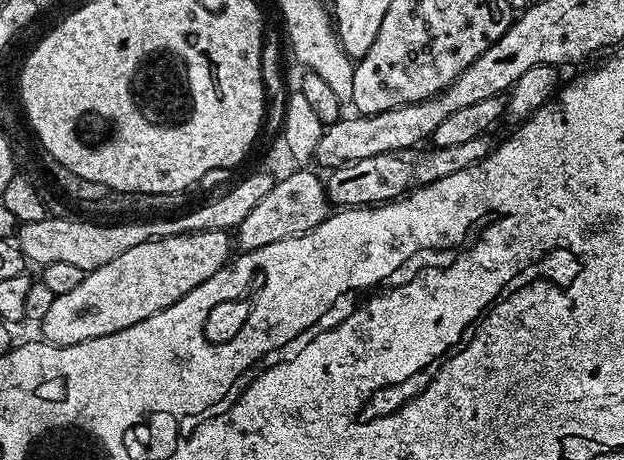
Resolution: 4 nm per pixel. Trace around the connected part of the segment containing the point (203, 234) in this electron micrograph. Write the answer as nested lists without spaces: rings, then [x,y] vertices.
[[[201,231],[137,243],[137,247],[129,247],[117,259],[84,272],[77,287],[65,291],[65,295],[55,295],[49,311],[38,322],[42,340],[48,345],[85,343],[85,339],[125,331],[125,327],[165,311],[165,307],[189,295],[193,287],[205,283],[209,275],[227,264],[233,253],[232,238],[230,241],[227,237],[230,236],[224,231]]]

